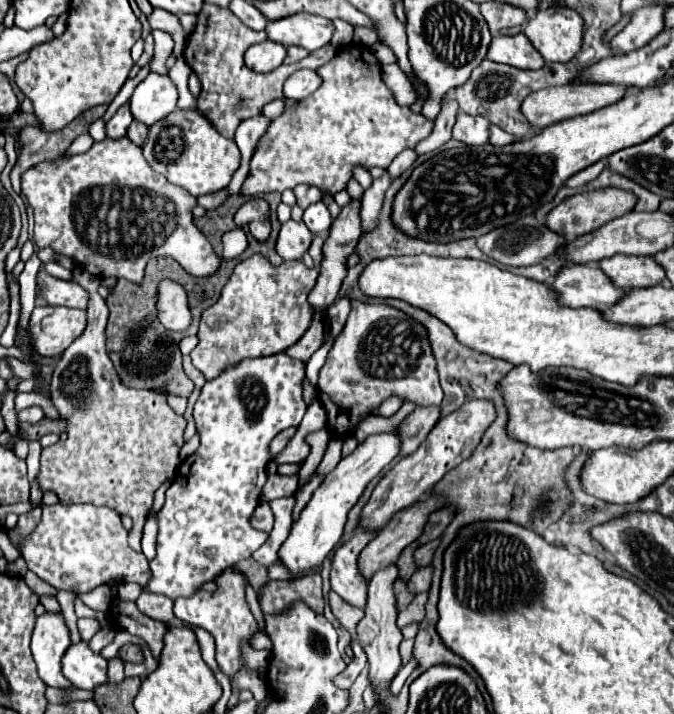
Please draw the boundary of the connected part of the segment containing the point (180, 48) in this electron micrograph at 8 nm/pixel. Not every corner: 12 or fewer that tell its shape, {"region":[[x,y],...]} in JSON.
{"region":[[162,10],[148,16],[152,28],[168,32],[176,46],[184,52],[188,32],[178,16]]}

